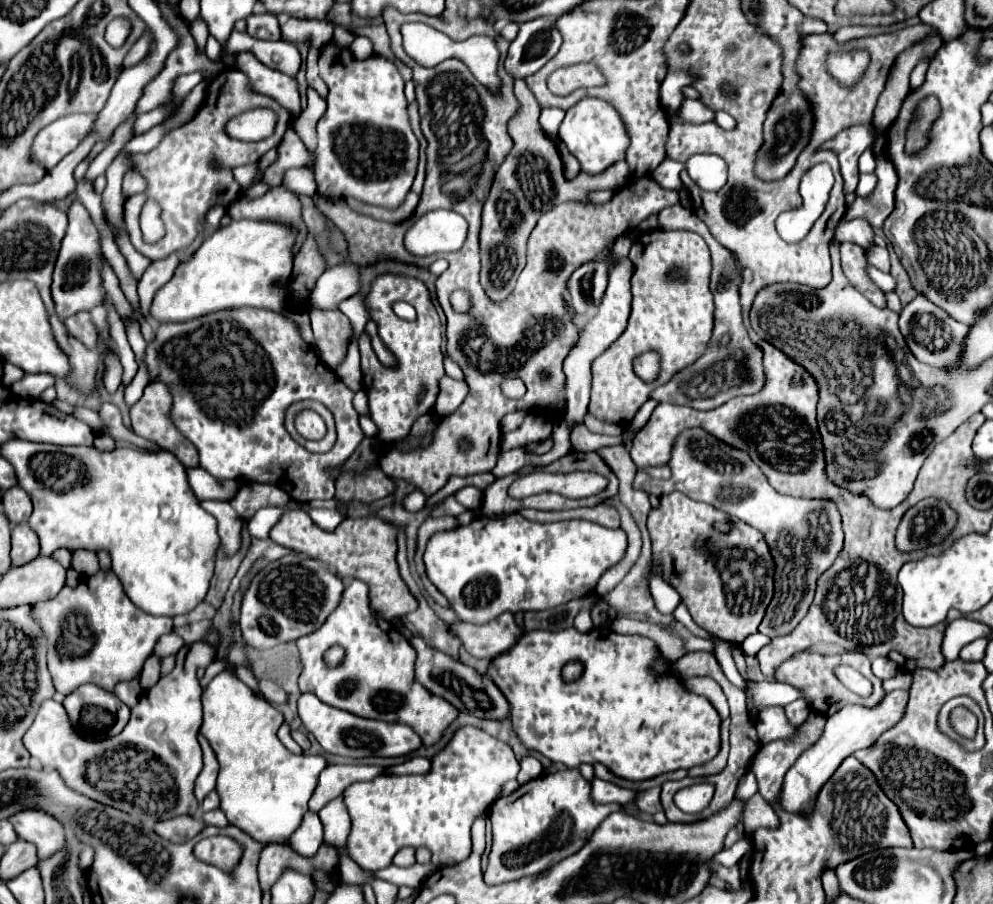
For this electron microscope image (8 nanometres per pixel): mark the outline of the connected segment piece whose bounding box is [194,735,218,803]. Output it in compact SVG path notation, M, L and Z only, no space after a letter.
M198 735L198 741L202 745L202 751L204 751L204 769L202 769L202 775L196 779L196 787L194 787L194 793L196 793L196 799L202 803L204 797L216 789L216 777L218 777L218 761L214 757L214 751L212 747L208 745L206 737L204 735Z

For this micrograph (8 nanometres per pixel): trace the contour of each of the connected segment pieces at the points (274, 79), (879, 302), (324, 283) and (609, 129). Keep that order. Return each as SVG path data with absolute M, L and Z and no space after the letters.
M252 53L238 55L238 69L250 77L254 91L274 97L280 105L284 105L292 113L292 119L298 117L300 97L298 97L298 83L294 77L288 77L276 69L262 65Z
M842 243L840 253L842 269L844 269L846 277L850 279L850 283L852 283L860 293L864 293L876 307L886 307L886 297L884 297L884 293L874 285L874 281L872 281L872 279L868 277L868 273L866 273L868 261L866 261L866 251L864 251L864 247L854 245L854 243Z
M340 263L322 273L310 295L310 309L338 309L338 305L360 291L360 271L352 263Z
M586 97L566 111L566 117L558 129L558 137L580 161L582 171L586 171L588 175L598 175L600 171L606 171L612 163L622 161L630 145L628 131L618 111L608 101L596 97Z

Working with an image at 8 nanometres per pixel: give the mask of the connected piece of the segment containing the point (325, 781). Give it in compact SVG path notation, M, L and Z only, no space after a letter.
M328 765L318 781L318 787L310 799L310 811L318 813L326 803L336 799L348 783L354 781L364 781L364 779L374 779L384 773L385 769L376 765Z

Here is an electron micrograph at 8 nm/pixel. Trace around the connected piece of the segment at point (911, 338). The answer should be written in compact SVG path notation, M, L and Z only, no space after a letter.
M918 295L914 301L910 301L904 307L898 325L910 351L918 361L932 367L952 367L960 363L964 355L964 339L968 335L968 325L954 321L948 313L944 313L940 307L930 303L926 297Z

